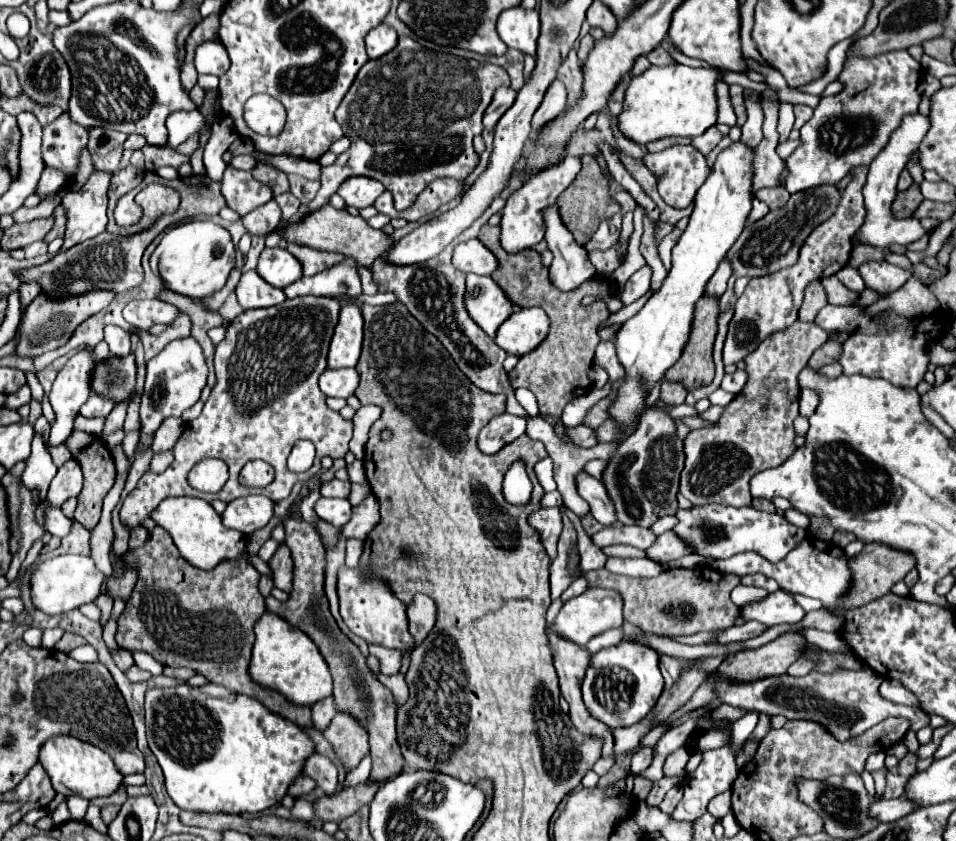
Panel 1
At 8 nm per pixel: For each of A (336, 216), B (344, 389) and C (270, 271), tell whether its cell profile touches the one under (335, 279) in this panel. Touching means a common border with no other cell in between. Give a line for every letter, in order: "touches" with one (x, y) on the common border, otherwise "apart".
A: touches (352, 259)
B: apart
C: touches (293, 282)

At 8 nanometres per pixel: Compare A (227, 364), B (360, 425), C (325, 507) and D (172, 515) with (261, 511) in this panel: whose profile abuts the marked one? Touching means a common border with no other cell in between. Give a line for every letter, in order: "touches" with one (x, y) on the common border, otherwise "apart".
A: touches (254, 494)
B: apart
C: apart
D: touches (232, 528)

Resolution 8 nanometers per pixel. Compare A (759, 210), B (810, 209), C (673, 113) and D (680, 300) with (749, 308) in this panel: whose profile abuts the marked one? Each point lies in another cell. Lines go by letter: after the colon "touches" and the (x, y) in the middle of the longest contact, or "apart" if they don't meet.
A: apart
B: touches (803, 243)
C: apart
D: apart

